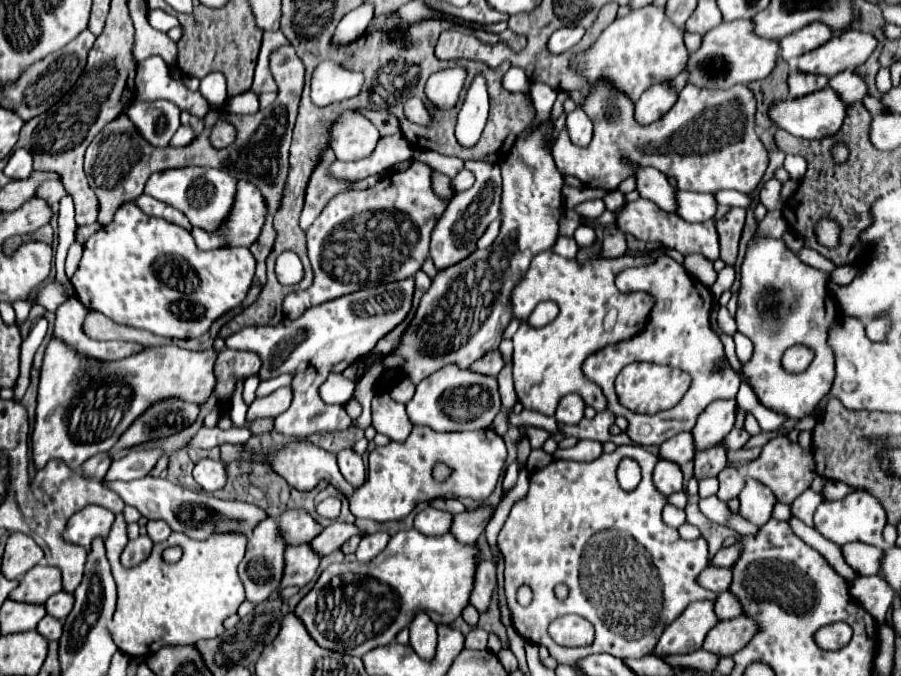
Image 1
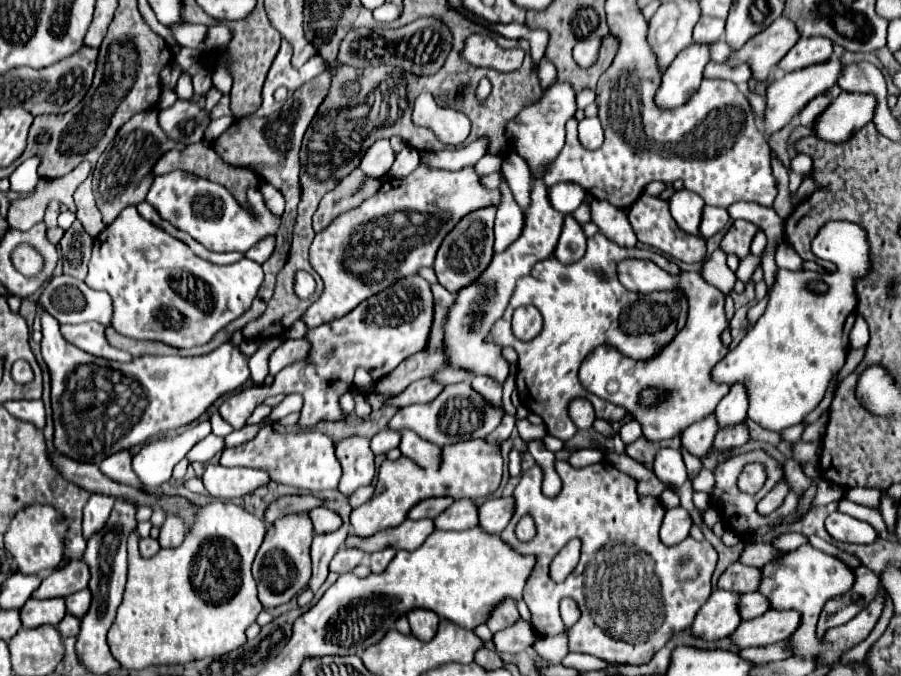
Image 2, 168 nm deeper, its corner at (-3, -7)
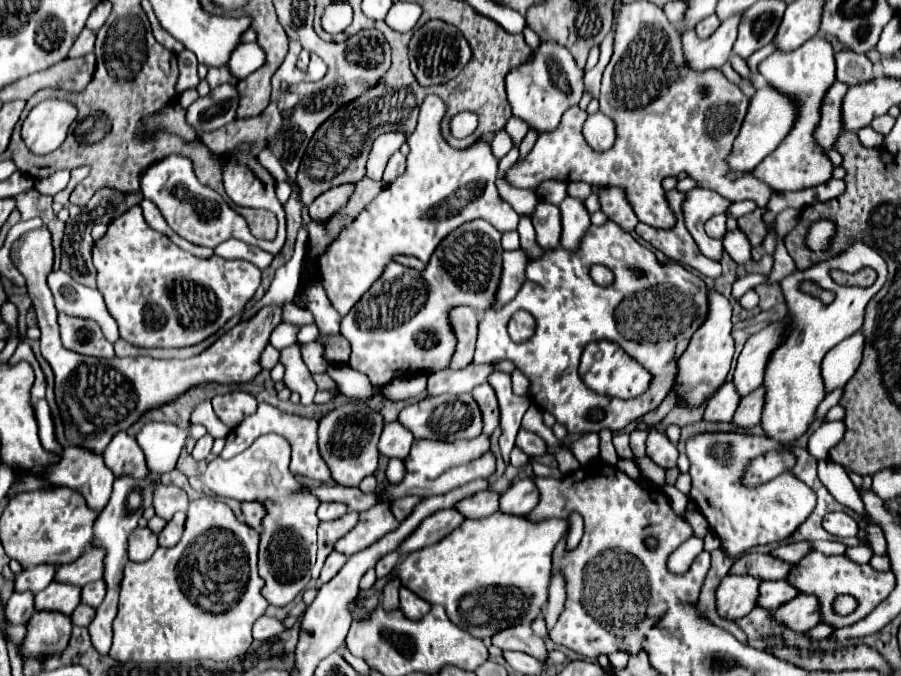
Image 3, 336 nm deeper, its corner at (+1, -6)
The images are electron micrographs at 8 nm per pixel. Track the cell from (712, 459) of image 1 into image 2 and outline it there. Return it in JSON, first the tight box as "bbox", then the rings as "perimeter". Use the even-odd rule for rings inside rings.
{"bbox":[713,422,749,450],"perimeter":[[[739,422],[739,426],[727,426],[727,428],[721,428],[715,436],[715,442],[713,446],[717,450],[725,450],[725,448],[737,448],[737,446],[743,446],[747,440],[749,440],[749,428],[745,422]]]}

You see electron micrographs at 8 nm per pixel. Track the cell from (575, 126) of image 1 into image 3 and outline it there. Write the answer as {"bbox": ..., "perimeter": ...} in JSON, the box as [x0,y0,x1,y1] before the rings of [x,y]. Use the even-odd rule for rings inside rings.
{"bbox":[583,113,615,151],"perimeter":[[[603,113],[589,115],[587,121],[583,123],[583,137],[585,141],[595,149],[595,151],[605,151],[613,145],[615,141],[615,129],[613,121],[605,117]]]}

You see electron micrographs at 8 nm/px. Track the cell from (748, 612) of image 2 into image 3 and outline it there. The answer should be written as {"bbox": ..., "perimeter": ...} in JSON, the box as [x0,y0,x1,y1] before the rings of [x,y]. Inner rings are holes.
{"bbox":[757,581,797,611],"perimeter":[[[763,581],[759,585],[759,599],[757,605],[761,609],[767,611],[775,611],[777,607],[781,607],[783,603],[791,601],[793,597],[797,597],[797,589],[791,589],[791,585],[787,585],[787,581]]]}

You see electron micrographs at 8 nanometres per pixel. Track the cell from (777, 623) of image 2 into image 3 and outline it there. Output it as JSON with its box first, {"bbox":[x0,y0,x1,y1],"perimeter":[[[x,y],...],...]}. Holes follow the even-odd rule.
{"bbox":[771,593,819,633],"perimeter":[[[801,593],[795,599],[781,605],[779,609],[775,609],[771,617],[775,623],[781,623],[793,631],[805,633],[819,623],[819,605],[815,597]]]}

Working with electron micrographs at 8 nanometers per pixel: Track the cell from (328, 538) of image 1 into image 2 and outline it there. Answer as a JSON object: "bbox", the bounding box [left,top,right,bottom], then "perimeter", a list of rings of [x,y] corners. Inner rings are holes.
{"bbox":[345,518,435,552],"perimeter":[[[431,518],[405,520],[401,526],[377,532],[371,538],[357,538],[355,534],[349,534],[345,544],[351,548],[361,548],[365,552],[377,552],[385,548],[397,548],[397,550],[411,552],[419,548],[433,530],[435,530],[435,522]]]}

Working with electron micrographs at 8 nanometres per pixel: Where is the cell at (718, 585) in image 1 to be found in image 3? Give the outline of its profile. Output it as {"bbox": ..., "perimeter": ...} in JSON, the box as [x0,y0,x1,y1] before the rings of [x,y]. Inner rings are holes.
{"bbox":[729,553,791,581],"perimeter":[[[747,553],[731,565],[729,575],[751,575],[761,581],[777,581],[777,579],[785,579],[789,569],[791,569],[791,565],[787,565],[785,561],[779,561],[771,555]]]}

